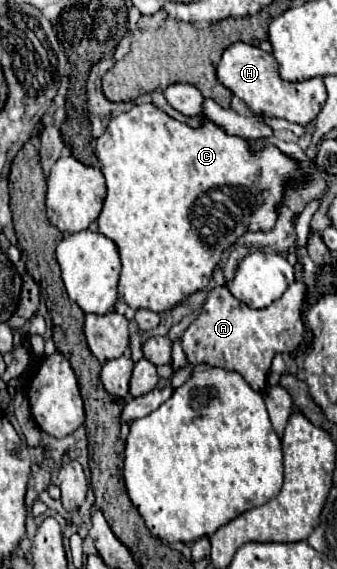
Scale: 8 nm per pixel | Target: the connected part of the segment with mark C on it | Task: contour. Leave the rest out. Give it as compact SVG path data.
M150 102L138 104L132 110L110 118L110 124L106 126L104 134L96 140L96 156L102 164L102 174L104 174L106 186L108 186L108 196L104 200L104 208L96 220L96 226L98 226L98 234L110 238L120 252L122 274L120 274L120 282L118 282L118 292L130 308L134 308L134 310L148 308L152 312L172 310L184 298L206 288L224 250L228 250L228 246L234 246L236 240L242 236L242 226L246 226L246 232L258 232L258 230L266 232L266 228L274 228L274 220L278 218L278 204L282 204L282 188L286 188L286 180L290 180L290 176L294 176L294 172L298 172L298 162L294 158L286 156L284 152L280 152L278 148L274 148L272 144L266 144L258 152L252 152L248 140L244 140L240 136L230 136L226 130L222 130L212 120L204 120L204 124L200 128L192 128L186 122L178 122L178 120L170 118L168 114L164 114Z

